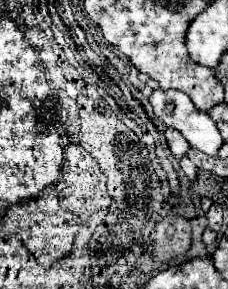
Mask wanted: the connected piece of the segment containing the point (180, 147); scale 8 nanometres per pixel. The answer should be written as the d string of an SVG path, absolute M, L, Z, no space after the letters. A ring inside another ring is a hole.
M172 128L166 130L166 142L168 142L168 146L170 146L170 150L172 150L172 154L174 154L176 158L186 156L186 152L188 152L188 148L190 148L190 144L186 142L186 138L180 136L178 130L172 130Z

